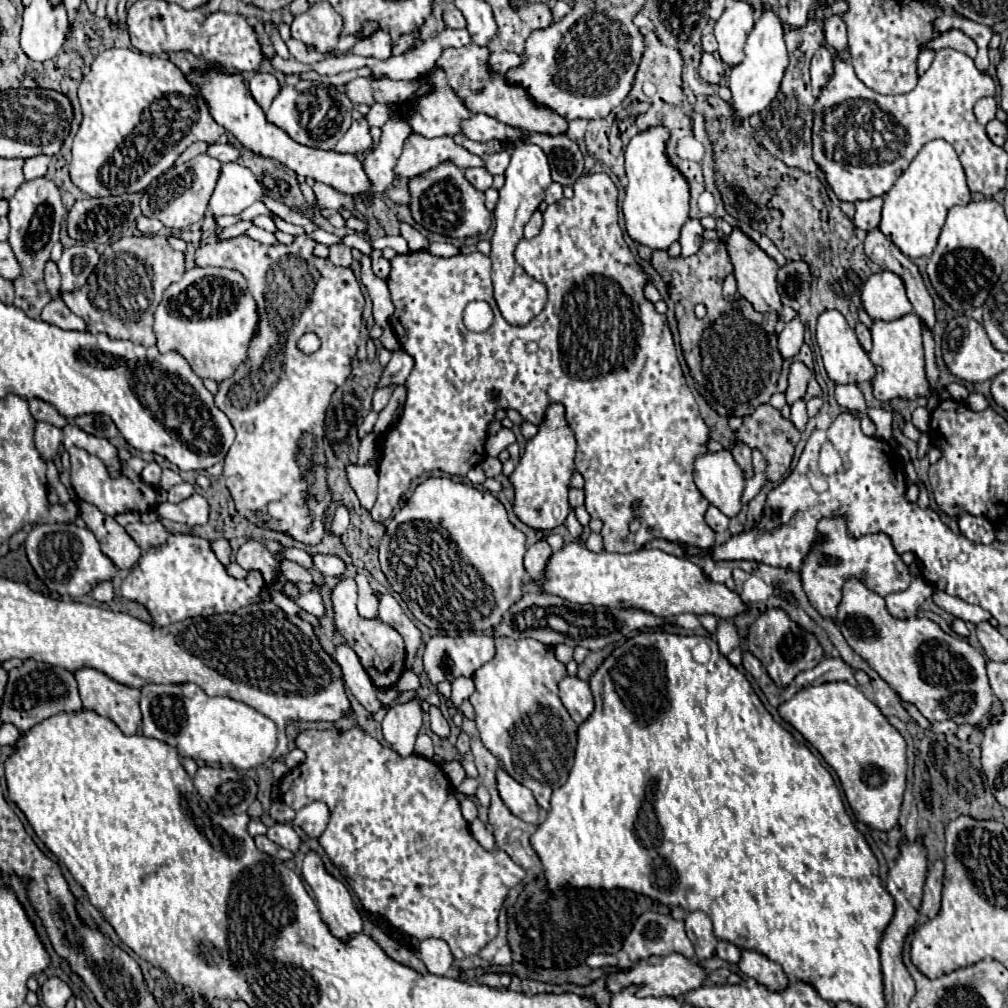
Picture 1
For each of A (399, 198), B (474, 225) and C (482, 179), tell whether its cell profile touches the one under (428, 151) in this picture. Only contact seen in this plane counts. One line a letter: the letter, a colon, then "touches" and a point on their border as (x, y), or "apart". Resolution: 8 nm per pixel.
A: touches (401, 177)
B: touches (437, 166)
C: touches (473, 167)

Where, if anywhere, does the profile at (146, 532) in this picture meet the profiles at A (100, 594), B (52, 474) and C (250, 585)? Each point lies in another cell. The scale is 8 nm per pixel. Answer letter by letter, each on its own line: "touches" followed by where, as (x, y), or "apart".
A: apart
B: apart
C: touches (156, 544)

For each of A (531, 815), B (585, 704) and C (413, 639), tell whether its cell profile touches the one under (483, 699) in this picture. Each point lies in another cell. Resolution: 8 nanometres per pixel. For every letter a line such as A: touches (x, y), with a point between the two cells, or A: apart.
A: touches (523, 786)
B: touches (563, 703)
C: apart

